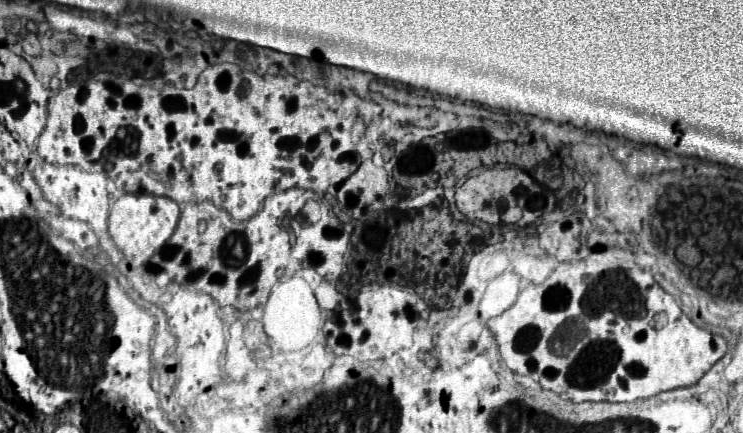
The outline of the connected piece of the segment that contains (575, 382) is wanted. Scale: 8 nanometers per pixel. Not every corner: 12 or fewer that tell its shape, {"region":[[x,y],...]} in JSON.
{"region":[[623,248],[489,320],[565,400],[695,386],[727,342]]}

